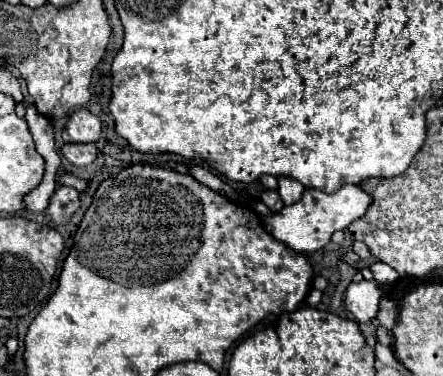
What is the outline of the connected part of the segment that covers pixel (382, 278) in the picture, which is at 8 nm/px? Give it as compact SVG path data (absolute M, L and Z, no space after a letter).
M377 261L377 263L373 263L369 269L371 269L375 281L379 281L379 283L383 283L383 285L389 285L389 283L393 283L393 281L399 279L399 273L397 273L393 267L389 267L387 263Z

